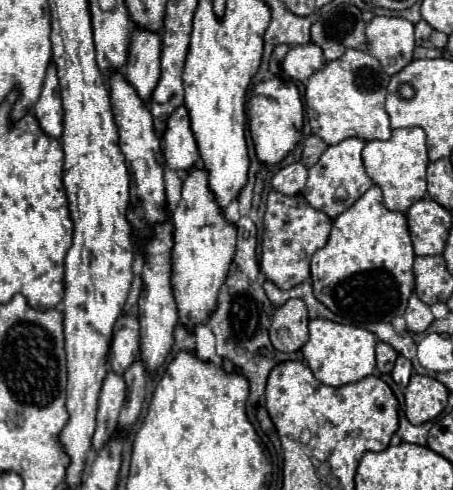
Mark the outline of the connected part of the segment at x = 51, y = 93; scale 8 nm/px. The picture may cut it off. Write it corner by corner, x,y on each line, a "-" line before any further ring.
54,62
46,70
42,94
40,94
38,102
32,106
32,112
36,114
42,130
48,136
60,138
60,134
62,134
62,102
60,102
60,86
58,86

